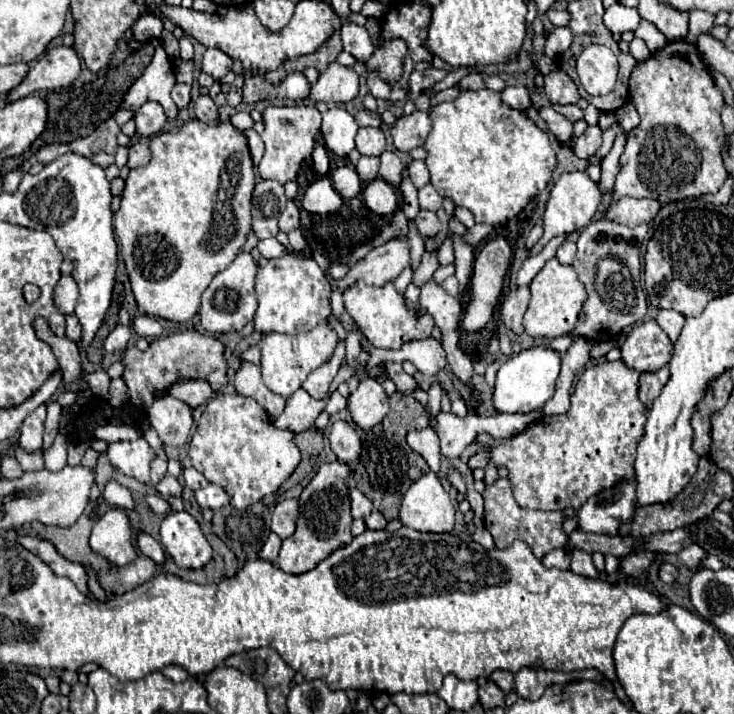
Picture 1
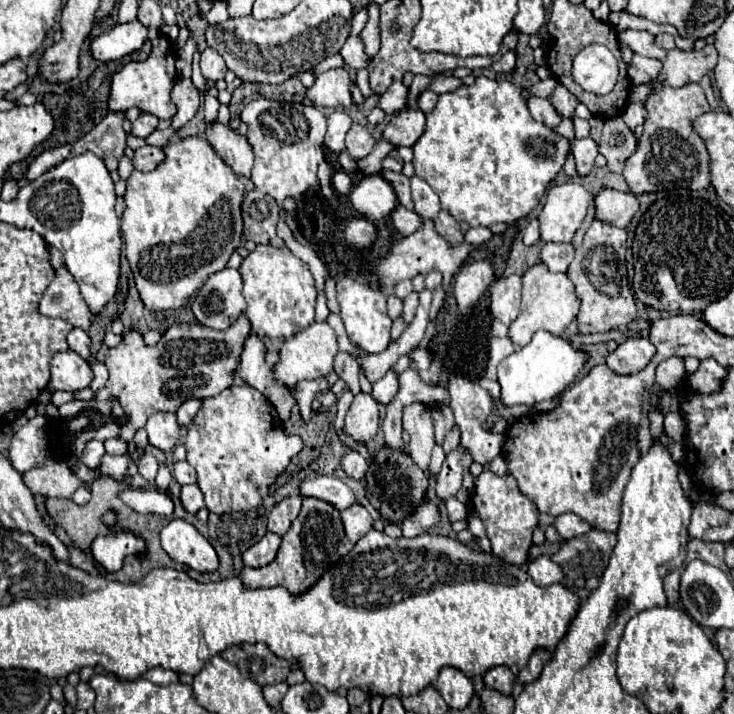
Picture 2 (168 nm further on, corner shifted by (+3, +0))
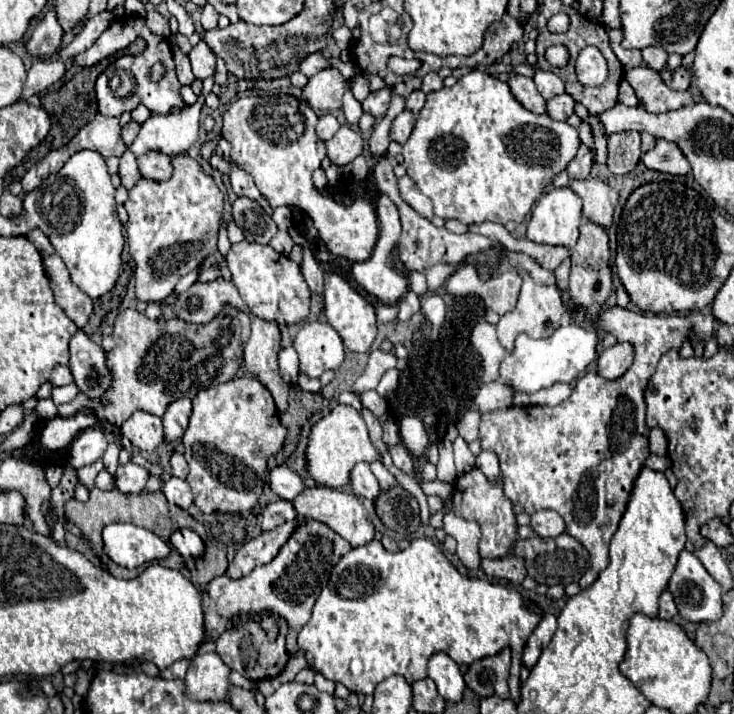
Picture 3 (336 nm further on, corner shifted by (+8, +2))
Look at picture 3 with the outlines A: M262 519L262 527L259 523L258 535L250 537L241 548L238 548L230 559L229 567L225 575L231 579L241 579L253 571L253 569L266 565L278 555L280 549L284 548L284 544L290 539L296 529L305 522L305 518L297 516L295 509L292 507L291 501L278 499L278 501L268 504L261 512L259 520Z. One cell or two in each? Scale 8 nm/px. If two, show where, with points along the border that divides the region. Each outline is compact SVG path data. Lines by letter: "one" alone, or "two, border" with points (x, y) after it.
A: two, border (297, 516), (271, 530), (260, 532)

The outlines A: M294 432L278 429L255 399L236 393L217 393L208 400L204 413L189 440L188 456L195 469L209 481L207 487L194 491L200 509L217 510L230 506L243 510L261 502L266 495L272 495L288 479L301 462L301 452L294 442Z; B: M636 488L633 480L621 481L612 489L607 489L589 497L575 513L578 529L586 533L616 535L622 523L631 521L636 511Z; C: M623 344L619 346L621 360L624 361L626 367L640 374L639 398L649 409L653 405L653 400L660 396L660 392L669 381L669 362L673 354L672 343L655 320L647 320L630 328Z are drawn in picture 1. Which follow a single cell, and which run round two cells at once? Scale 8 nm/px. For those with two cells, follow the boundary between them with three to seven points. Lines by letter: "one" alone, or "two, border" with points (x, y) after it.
A: two, border (209, 483), (217, 484), (227, 493), (229, 505)
B: one
C: two, border (668, 364), (664, 364), (657, 370), (645, 371), (640, 374)

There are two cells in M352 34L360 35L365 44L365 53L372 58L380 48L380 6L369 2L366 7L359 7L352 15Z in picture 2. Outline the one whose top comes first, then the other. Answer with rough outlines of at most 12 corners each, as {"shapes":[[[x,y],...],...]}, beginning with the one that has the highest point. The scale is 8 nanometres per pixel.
{"shapes":[[[369,2],[360,37],[372,58],[380,48],[380,6]],[[359,7],[352,15],[352,34],[360,35],[369,19],[368,9]]]}

